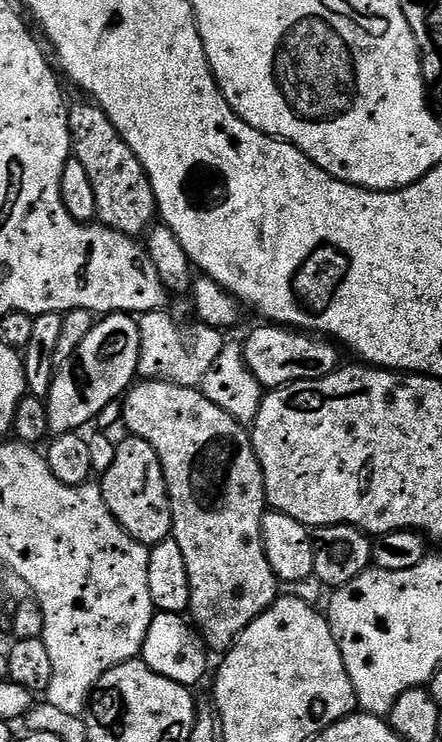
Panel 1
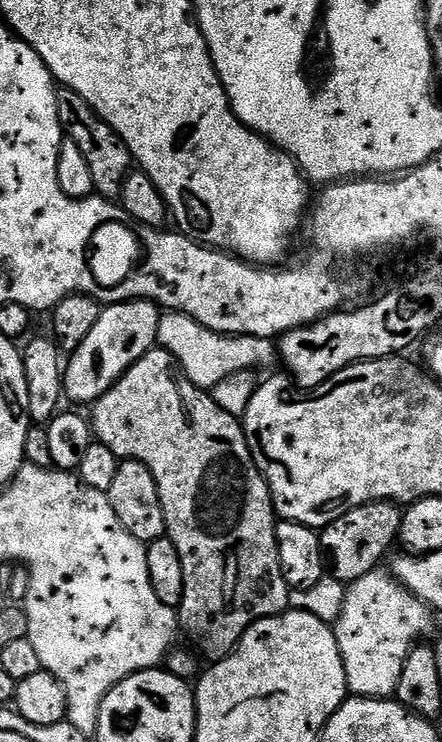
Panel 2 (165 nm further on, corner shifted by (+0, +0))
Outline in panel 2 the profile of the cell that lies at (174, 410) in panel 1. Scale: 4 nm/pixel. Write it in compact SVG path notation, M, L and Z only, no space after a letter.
M154 346L141 360L134 362L134 366L130 366L126 370L126 374L120 376L116 385L96 401L90 412L90 423L95 439L110 450L114 450L114 454L120 460L142 462L142 466L146 466L150 470L150 474L154 474L154 482L158 486L158 498L162 502L162 514L166 518L166 539L174 542L175 548L178 549L178 558L182 558L184 597L178 609L178 624L183 635L185 632L192 639L193 646L191 645L191 647L201 657L209 656L209 661L212 662L225 660L236 649L236 643L244 637L251 624L262 618L278 616L282 612L289 611L290 589L282 574L282 566L278 558L276 507L272 504L268 483L264 481L264 475L260 473L250 454L250 446L244 437L243 423L237 417L228 414L222 406L218 406L218 402L215 401L212 394L198 387L194 382L190 382L190 378L181 370L179 362L169 352L164 348Z

